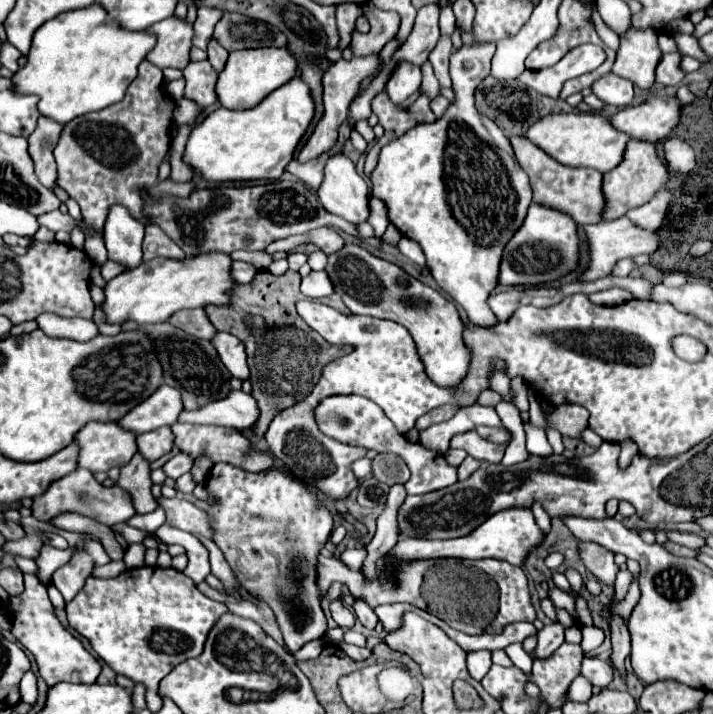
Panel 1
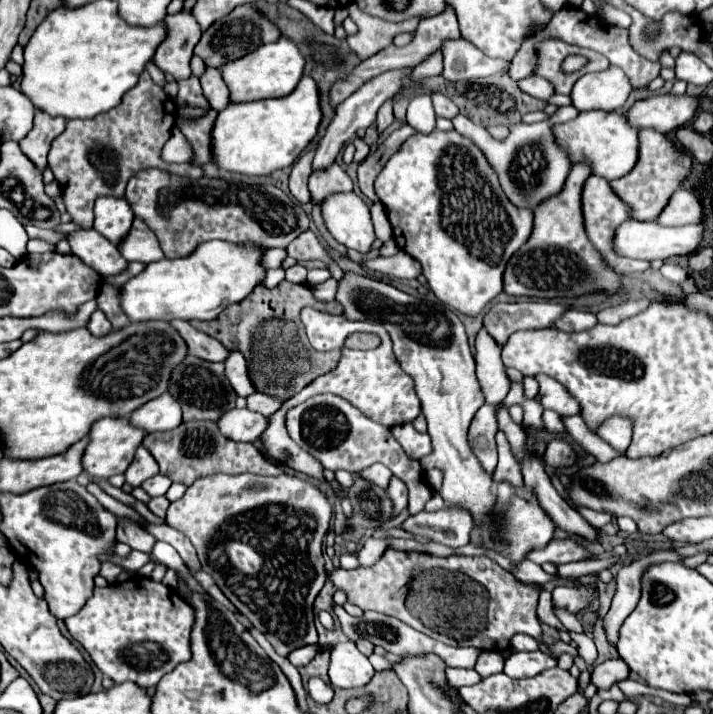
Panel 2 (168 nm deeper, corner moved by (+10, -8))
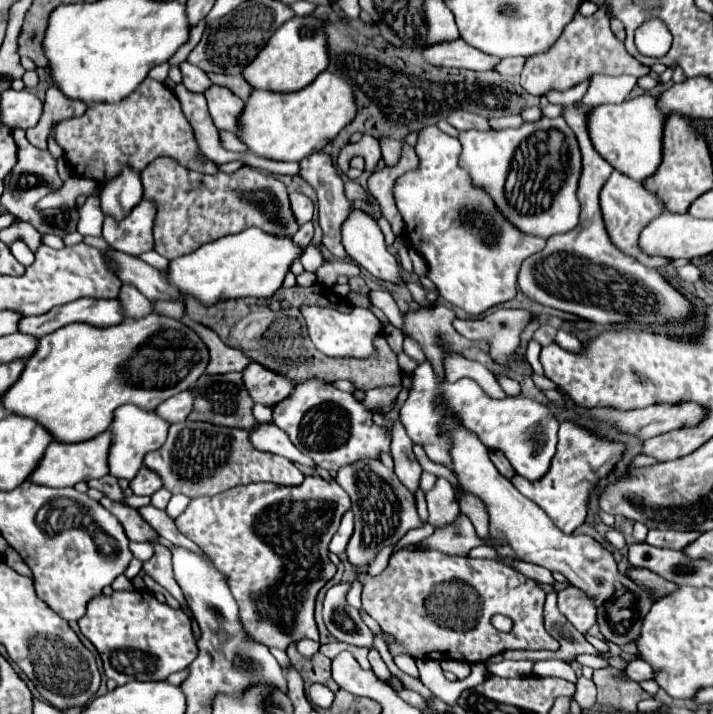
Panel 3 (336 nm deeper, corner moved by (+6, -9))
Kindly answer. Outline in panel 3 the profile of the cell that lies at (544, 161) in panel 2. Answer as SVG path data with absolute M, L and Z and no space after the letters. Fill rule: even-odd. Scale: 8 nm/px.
M562 116L524 122L518 128L466 130L462 132L460 166L468 172L472 186L490 194L502 216L522 234L546 240L576 228L580 214L576 188L582 172L582 154L572 128ZM516 152L520 154L520 170L524 170L524 188L520 192L520 202L510 206L504 196L504 184Z

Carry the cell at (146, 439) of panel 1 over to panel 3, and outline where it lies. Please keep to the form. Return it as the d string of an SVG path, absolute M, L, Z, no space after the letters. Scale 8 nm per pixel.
M142 466L138 476L130 482L130 488L136 496L152 496L156 490L162 488L162 480L158 478L158 474L154 474L146 466Z

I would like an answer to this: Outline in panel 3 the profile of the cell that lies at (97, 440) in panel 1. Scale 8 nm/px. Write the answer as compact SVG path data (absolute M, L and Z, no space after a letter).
M126 404L120 406L116 410L114 422L110 426L112 434L114 434L114 442L110 448L110 456L108 456L108 464L110 464L110 474L116 478L126 478L132 480L138 470L142 468L142 460L148 452L158 450L158 446L162 446L166 442L166 434L168 434L170 422L166 422L164 418L160 418L156 412L152 410L142 410L134 404Z

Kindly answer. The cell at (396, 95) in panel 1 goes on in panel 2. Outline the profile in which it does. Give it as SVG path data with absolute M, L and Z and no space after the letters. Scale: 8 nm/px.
M388 99L380 109L378 109L378 133L382 133L386 127L390 127L390 123L394 121L394 115L392 115L392 99Z

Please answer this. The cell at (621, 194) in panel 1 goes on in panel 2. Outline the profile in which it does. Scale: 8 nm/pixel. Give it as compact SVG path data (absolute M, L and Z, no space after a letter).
M642 129L638 133L638 139L640 139L640 147L638 147L638 161L634 169L628 175L610 181L610 187L628 205L630 219L654 221L654 217L658 217L658 211L666 205L670 195L676 189L680 189L684 177L690 171L692 159L682 155L662 133L654 129Z

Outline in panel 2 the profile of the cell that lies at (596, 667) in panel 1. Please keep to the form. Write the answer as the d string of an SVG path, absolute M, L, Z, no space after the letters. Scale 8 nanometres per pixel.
M610 659L592 669L592 683L598 689L610 689L614 683L626 679L628 675L628 665L622 659Z

